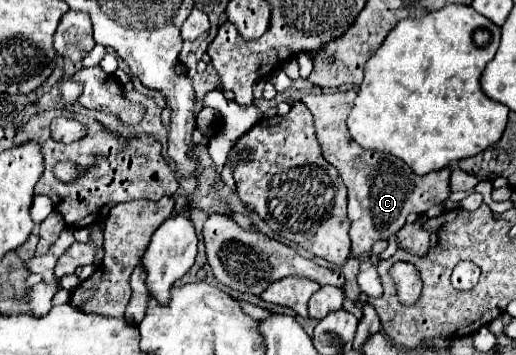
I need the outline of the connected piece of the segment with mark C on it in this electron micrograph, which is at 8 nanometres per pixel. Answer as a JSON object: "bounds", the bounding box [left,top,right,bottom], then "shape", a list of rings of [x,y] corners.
{"bounds":[300,91,450,257],"shape":[[[338,91],[330,95],[310,93],[310,95],[304,95],[300,101],[314,115],[324,159],[338,169],[348,189],[348,217],[352,221],[352,227],[350,227],[352,255],[350,257],[360,257],[368,253],[376,241],[380,239],[388,241],[388,237],[396,235],[404,227],[406,217],[410,213],[420,215],[434,203],[446,201],[450,195],[450,187],[448,187],[450,167],[418,177],[400,159],[394,159],[392,155],[386,155],[386,153],[366,151],[358,147],[358,143],[350,139],[350,133],[346,127],[346,117],[352,109],[354,99],[356,99],[356,91],[344,91],[344,93]]]}

